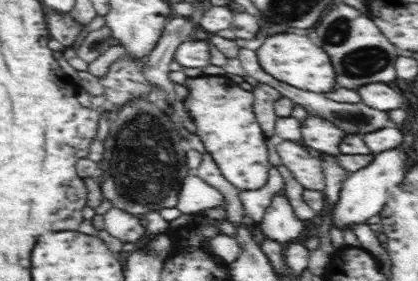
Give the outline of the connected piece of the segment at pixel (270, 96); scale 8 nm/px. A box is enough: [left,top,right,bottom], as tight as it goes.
[252,84,282,138]

